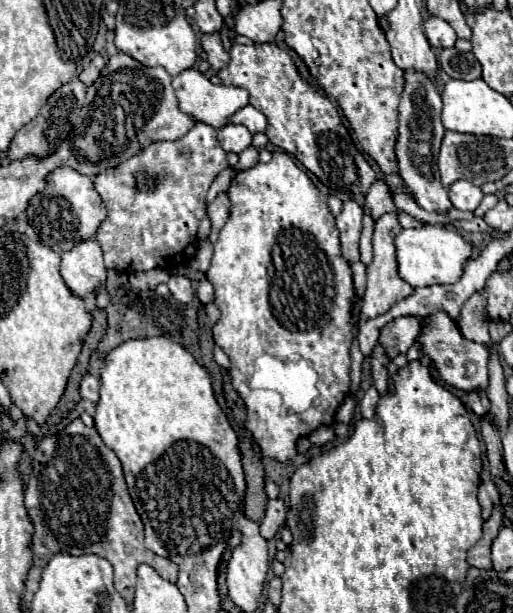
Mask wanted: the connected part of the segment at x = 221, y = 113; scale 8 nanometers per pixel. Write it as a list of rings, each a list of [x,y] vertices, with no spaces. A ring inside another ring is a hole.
[[[194,68],[184,70],[182,74],[178,74],[172,80],[172,88],[176,90],[176,98],[178,98],[180,112],[192,116],[196,122],[204,122],[204,124],[210,124],[214,128],[226,126],[228,124],[228,116],[232,116],[238,108],[242,108],[242,106],[248,104],[248,92],[244,88],[214,86],[204,74],[200,74]]]

